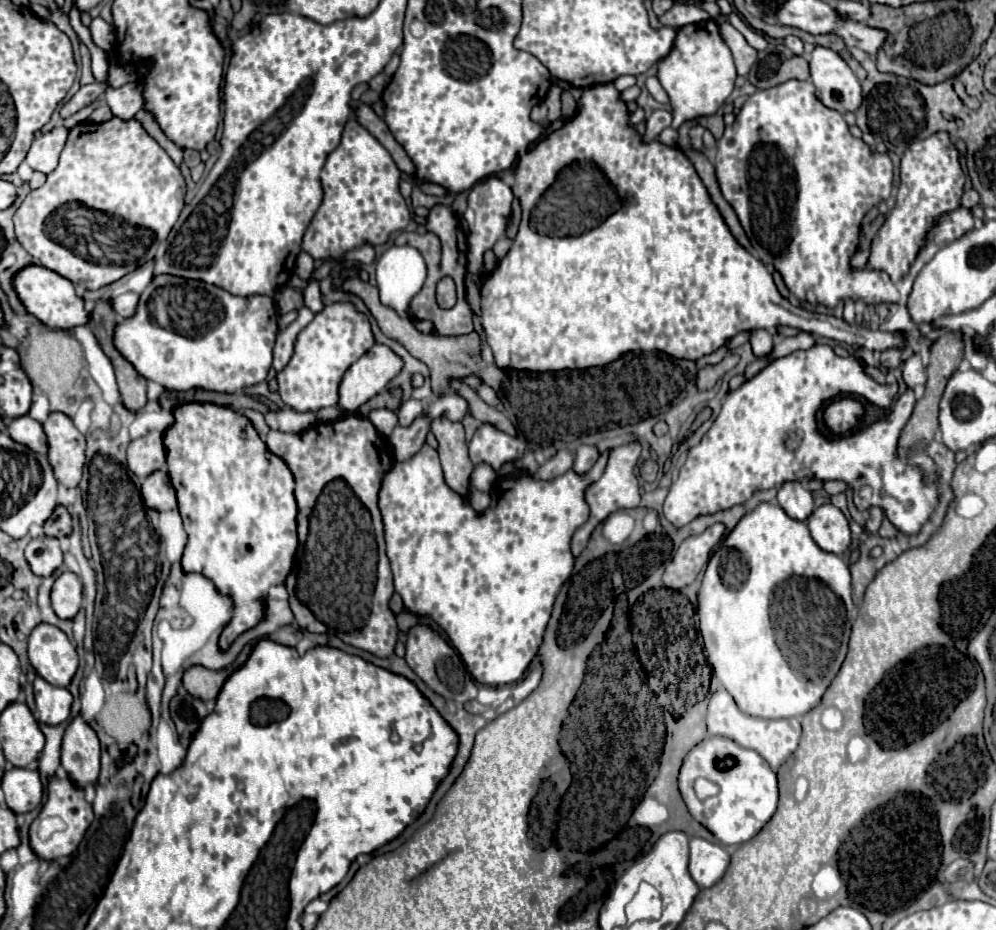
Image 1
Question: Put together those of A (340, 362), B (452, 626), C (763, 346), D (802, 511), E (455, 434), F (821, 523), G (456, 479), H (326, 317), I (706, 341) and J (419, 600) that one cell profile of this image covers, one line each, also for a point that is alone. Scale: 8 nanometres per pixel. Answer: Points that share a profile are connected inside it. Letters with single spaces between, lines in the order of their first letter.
A H
B J
C
D
E G
F
I

